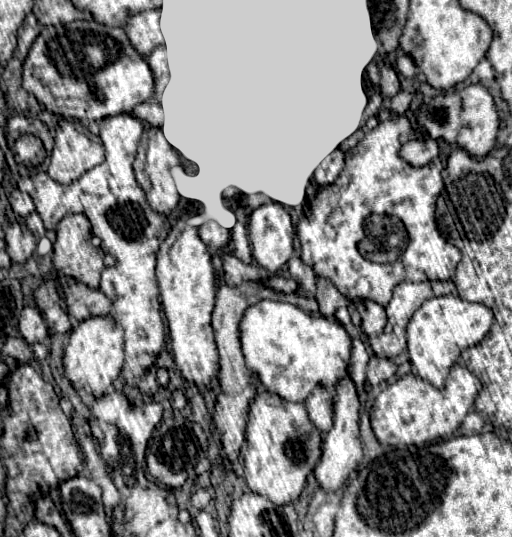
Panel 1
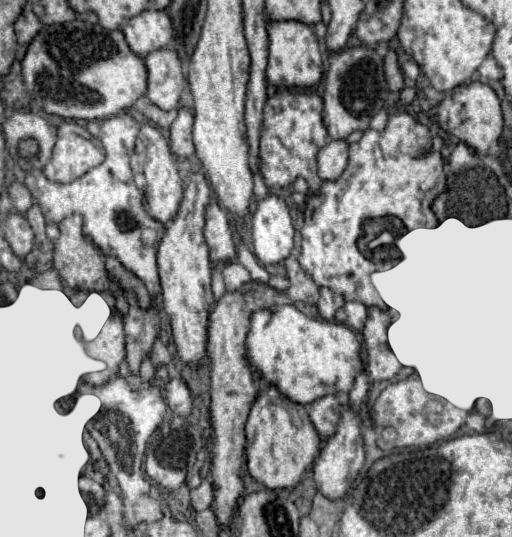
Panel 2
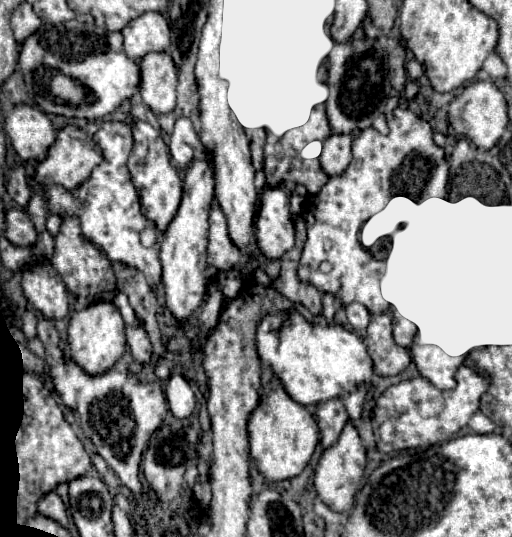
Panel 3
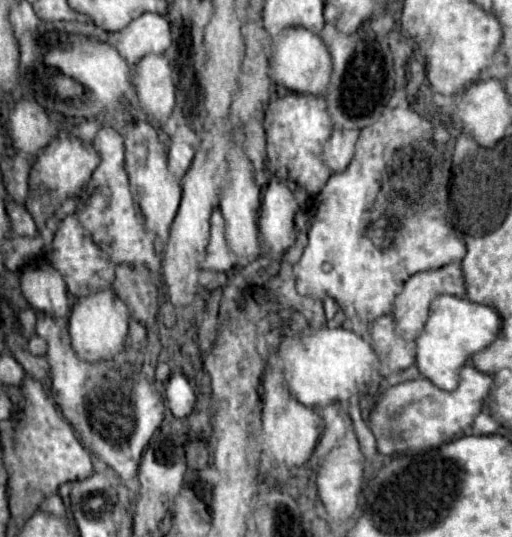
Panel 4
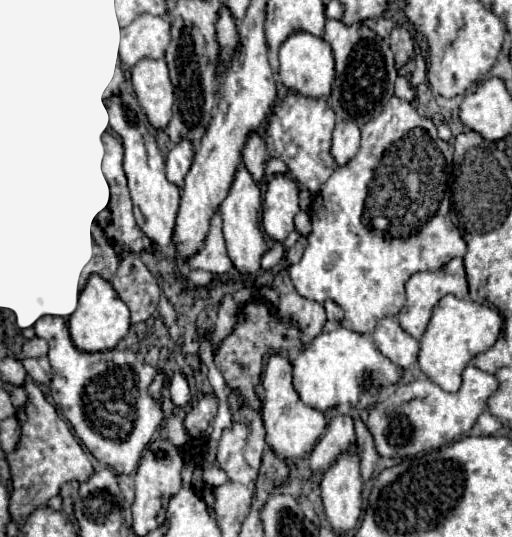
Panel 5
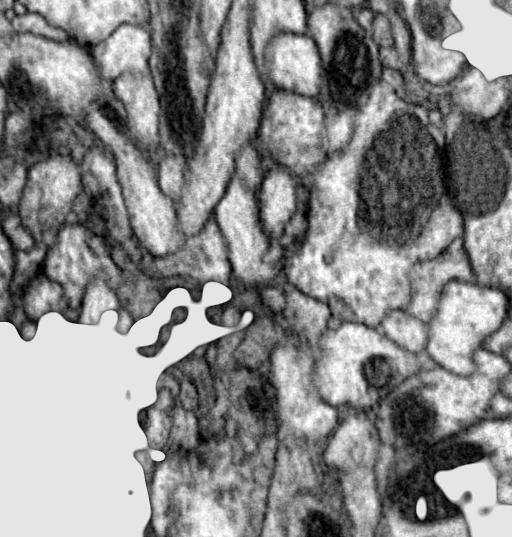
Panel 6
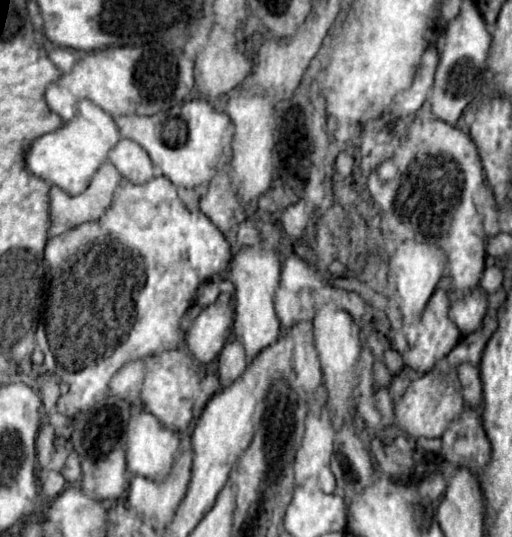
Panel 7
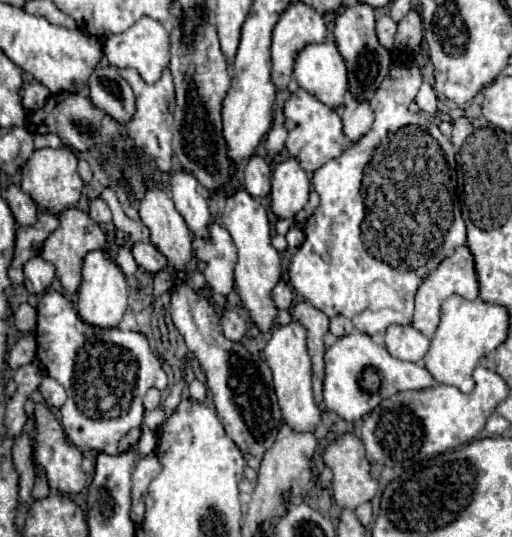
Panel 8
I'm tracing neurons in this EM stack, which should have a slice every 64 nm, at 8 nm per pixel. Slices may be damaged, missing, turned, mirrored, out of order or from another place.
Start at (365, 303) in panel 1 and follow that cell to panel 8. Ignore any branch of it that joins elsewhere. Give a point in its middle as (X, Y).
(405, 343)

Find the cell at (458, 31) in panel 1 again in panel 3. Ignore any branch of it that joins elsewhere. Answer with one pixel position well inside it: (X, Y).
(448, 36)

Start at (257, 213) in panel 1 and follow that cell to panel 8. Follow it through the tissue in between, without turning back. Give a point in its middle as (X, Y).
(291, 185)

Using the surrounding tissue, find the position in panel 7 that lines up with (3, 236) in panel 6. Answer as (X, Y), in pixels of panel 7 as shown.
(486, 380)

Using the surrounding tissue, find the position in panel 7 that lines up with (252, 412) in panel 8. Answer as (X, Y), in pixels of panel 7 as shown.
(295, 130)

